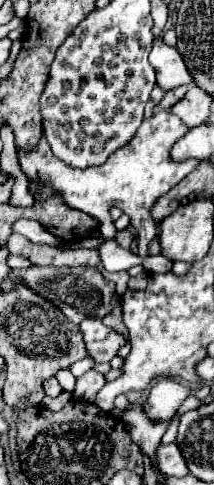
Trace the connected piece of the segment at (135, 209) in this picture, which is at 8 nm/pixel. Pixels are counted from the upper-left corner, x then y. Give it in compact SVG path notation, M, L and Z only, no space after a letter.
M156 111L152 117L142 121L140 131L136 131L130 143L120 147L120 151L114 151L100 167L68 167L52 155L44 135L40 137L40 143L36 147L26 151L18 149L18 163L30 181L40 181L42 185L52 187L56 193L60 193L60 197L64 197L64 203L68 207L94 217L100 224L99 230L104 238L116 236L117 229L111 220L110 209L120 207L130 217L130 225L138 231L138 257L148 257L150 241L158 235L158 229L152 229L150 219L150 209L154 201L168 189L172 189L176 183L180 183L192 169L198 167L196 159L172 163L168 157L172 145L186 133L188 127L180 119L176 119L176 115L172 115L170 111Z

